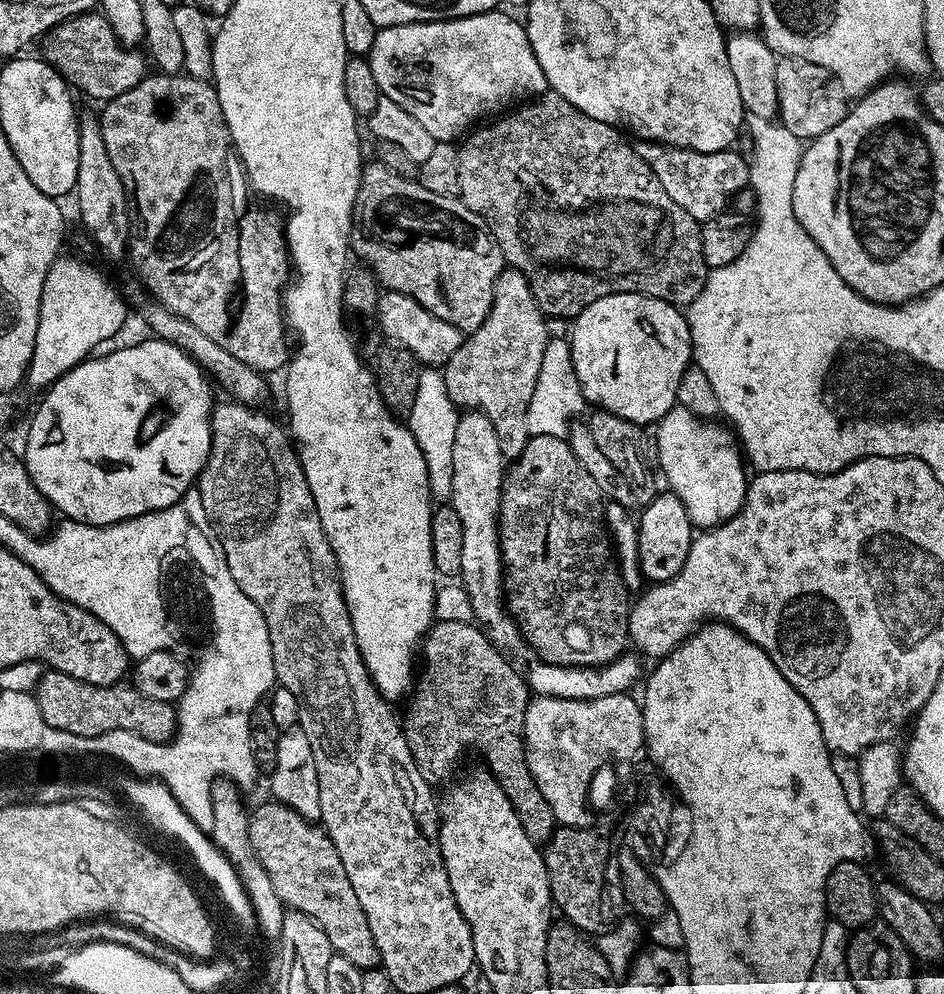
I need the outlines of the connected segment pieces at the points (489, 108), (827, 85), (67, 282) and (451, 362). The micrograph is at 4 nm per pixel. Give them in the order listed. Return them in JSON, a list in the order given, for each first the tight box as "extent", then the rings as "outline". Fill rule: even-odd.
[{"extent":[366,10,546,142],"outline":[[[504,10],[379,29],[366,59],[380,88],[380,95],[390,98],[390,102],[398,102],[402,110],[418,118],[418,122],[422,122],[425,130],[430,130],[437,142],[455,141],[455,136],[459,137],[465,130],[471,129],[479,116],[491,117],[503,113],[511,100],[520,102],[535,97],[546,88],[542,66],[538,66],[538,58],[534,58],[534,50],[528,41],[527,27],[521,21],[519,24],[511,20]]]},{"extent":[776,56,849,142],"outline":[[[781,56],[776,62],[776,77],[778,78],[779,123],[802,142],[811,142],[816,137],[826,134],[830,126],[838,126],[838,122],[842,122],[842,118],[849,110],[841,89],[830,79],[827,70],[814,62],[806,62],[797,56]]]},{"extent":[26,256,126,390],"outline":[[[66,256],[57,257],[57,259],[51,264],[50,270],[47,271],[46,279],[42,286],[42,298],[39,300],[38,329],[35,330],[34,354],[31,355],[31,362],[28,366],[28,375],[26,377],[27,385],[31,385],[34,388],[40,388],[39,390],[44,390],[48,387],[51,387],[52,383],[56,381],[58,377],[64,376],[65,373],[69,372],[69,370],[74,367],[74,365],[87,359],[96,350],[94,348],[99,343],[102,344],[114,337],[123,328],[125,322],[126,304],[123,298],[98,269],[76,258],[66,258]]]},{"extent":[443,266,550,458],"outline":[[[508,266],[494,286],[494,298],[486,322],[465,335],[462,346],[443,365],[446,394],[464,410],[486,414],[498,430],[498,442],[505,458],[522,454],[528,444],[528,407],[534,398],[538,370],[542,370],[542,354],[550,339],[549,321],[536,305],[528,280],[517,268]]]}]

